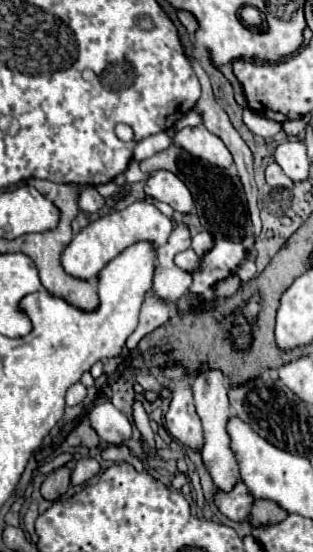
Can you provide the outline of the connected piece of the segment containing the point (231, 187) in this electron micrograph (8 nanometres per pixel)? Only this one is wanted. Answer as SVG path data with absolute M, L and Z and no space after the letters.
M171 145L169 149L141 161L141 171L145 171L145 173L153 173L159 169L167 169L167 171L175 173L189 187L189 191L193 193L193 199L195 199L195 211L201 219L201 225L215 239L243 241L245 231L247 231L247 223L249 223L249 209L247 209L243 185L241 185L239 177L235 175L235 167L223 171L223 169L205 165L205 161L185 153L183 149L177 149L175 145Z

